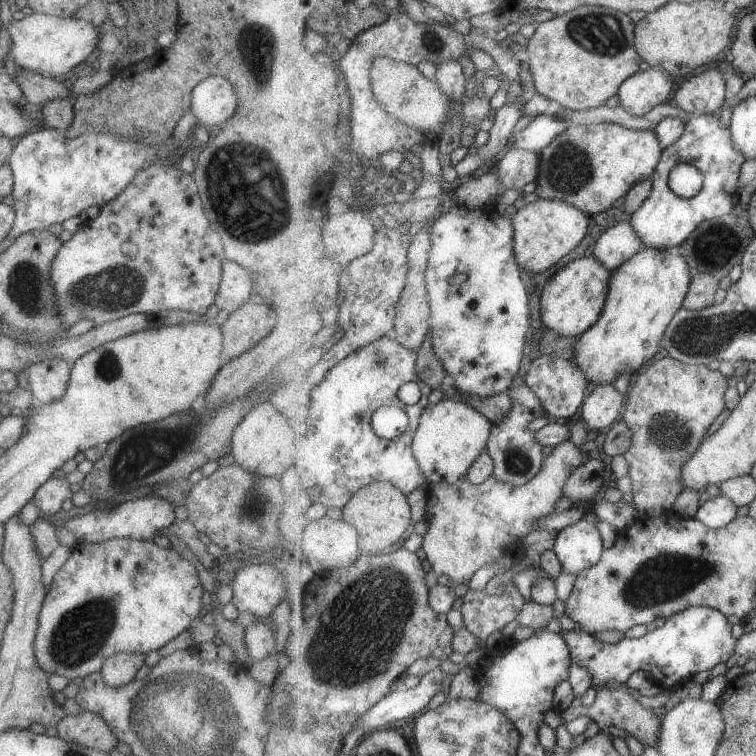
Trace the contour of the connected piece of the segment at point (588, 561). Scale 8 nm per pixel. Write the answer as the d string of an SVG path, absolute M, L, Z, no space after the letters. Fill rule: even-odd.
M584 518L559 532L554 550L564 564L563 573L580 576L600 563L606 549L598 524Z

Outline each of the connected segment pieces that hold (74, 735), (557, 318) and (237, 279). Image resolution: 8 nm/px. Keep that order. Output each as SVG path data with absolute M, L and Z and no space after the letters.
M81 711L75 716L65 715L58 724L57 737L78 745L97 749L106 753L114 750L118 740L108 724L94 712Z
M598 256L578 258L569 262L547 282L541 298L543 324L566 336L581 337L602 316L608 304L614 271L610 270Z
M225 259L222 266L222 281L218 290L215 305L229 314L238 310L252 296L252 278L246 268L235 261Z

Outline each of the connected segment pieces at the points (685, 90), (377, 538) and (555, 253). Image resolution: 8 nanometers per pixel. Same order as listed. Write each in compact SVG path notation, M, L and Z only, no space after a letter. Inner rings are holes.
M716 65L700 70L682 82L673 102L692 116L719 113L731 95L727 81Z
M374 483L362 488L357 496L345 507L344 520L356 526L360 532L360 547L363 554L389 552L400 547L400 540L412 526L412 506L406 495L393 483Z
M539 199L517 210L512 217L516 228L515 256L526 270L546 272L574 252L588 236L590 220L584 210L560 200Z

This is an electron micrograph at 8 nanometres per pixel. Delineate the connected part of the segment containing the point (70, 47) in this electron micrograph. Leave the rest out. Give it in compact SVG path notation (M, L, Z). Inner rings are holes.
M33 13L8 26L11 35L11 57L18 69L28 70L44 77L61 77L85 61L101 40L98 28L88 20L59 18L45 13Z

